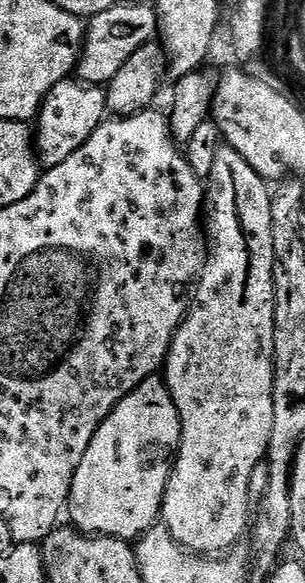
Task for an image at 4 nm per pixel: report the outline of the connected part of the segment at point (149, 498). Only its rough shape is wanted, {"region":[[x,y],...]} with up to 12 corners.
{"region":[[143,379],[95,431],[68,508],[156,526],[179,411]]}

